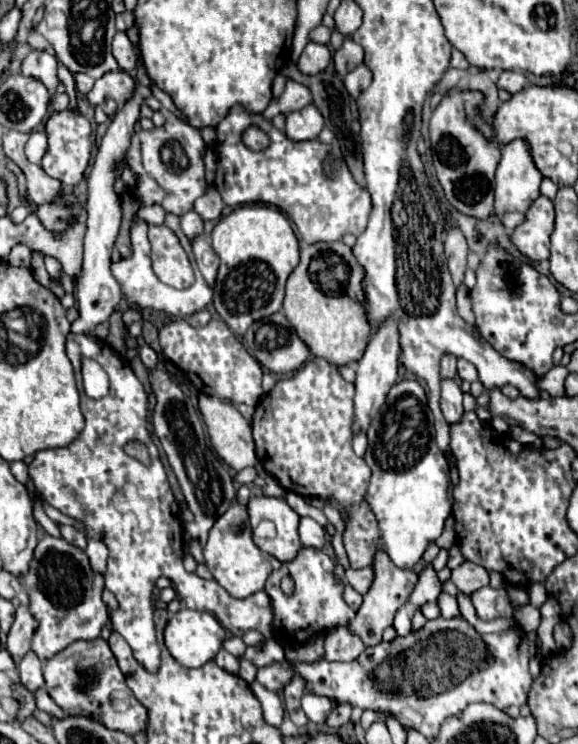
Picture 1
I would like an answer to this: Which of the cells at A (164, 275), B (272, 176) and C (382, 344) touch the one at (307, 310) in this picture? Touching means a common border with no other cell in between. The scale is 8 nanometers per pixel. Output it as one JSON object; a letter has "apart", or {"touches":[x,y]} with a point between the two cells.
{"A":"apart","B":{"touches":[320,242]},"C":{"touches":[367,345]}}

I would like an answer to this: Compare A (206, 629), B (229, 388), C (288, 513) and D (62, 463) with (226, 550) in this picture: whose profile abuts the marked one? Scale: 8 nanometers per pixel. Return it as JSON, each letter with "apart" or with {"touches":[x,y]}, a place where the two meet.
{"A":"apart","B":"apart","C":{"touches":[261,549]},"D":{"touches":[230,594]}}

